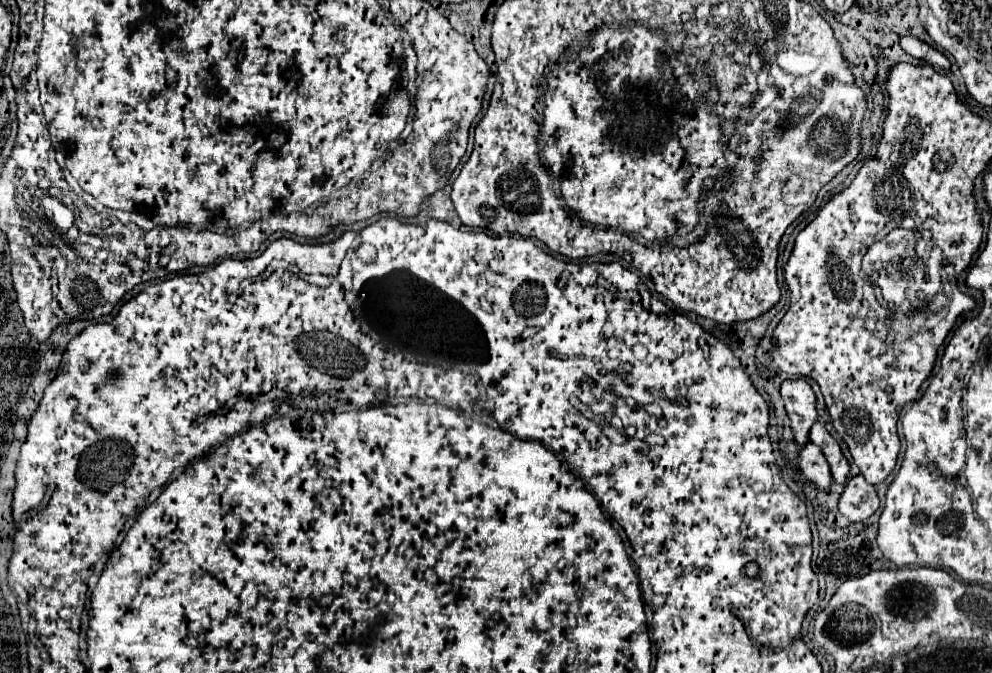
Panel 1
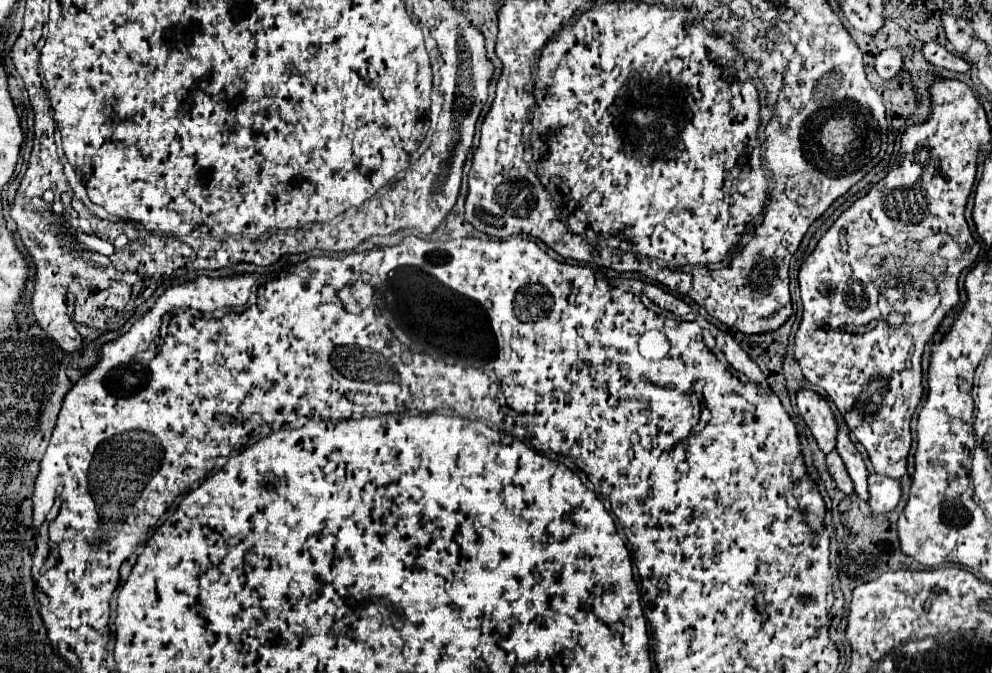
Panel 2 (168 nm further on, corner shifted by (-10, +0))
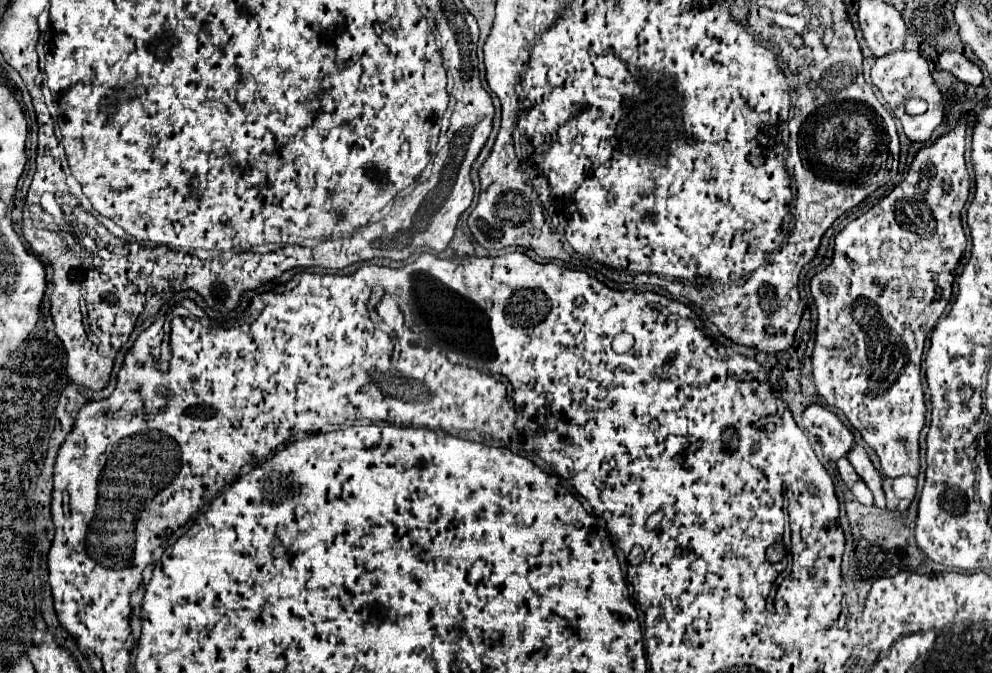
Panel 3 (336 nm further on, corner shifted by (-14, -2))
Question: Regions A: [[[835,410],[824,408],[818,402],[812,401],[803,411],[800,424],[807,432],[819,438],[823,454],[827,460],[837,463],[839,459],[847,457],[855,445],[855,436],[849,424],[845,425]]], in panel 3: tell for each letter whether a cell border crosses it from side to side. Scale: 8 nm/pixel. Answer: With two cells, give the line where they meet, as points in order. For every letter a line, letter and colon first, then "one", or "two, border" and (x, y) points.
A: one

